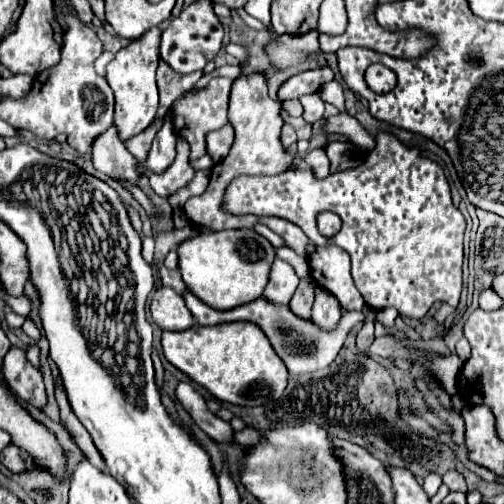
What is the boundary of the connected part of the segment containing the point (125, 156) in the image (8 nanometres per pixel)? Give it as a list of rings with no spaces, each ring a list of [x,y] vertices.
[[[111,124],[103,132],[103,136],[97,136],[93,140],[93,164],[99,172],[111,176],[111,178],[127,178],[131,182],[137,182],[139,174],[135,172],[137,160],[127,152],[125,144],[117,136],[117,126]]]

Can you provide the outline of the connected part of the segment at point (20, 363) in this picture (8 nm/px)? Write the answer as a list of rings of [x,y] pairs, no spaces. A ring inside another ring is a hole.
[[[11,348],[3,358],[3,378],[9,388],[25,402],[43,410],[47,404],[47,392],[43,384],[43,372],[29,364],[25,350]]]

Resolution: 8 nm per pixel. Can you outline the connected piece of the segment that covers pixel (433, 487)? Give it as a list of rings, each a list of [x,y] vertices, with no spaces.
[[[427,474],[425,476],[425,480],[423,480],[423,488],[425,488],[425,492],[427,492],[427,496],[431,498],[435,492],[437,492],[437,488],[441,486],[441,476],[439,474]]]

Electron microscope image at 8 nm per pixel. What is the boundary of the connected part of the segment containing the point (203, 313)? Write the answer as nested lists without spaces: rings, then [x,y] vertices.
[[[185,290],[183,298],[185,298],[185,304],[187,304],[189,312],[203,326],[221,324],[221,322],[235,322],[235,320],[247,320],[247,322],[257,324],[265,332],[265,336],[269,338],[273,350],[285,362],[285,366],[287,366],[291,376],[309,374],[309,372],[317,372],[321,368],[327,368],[337,358],[337,354],[339,354],[349,330],[357,322],[363,322],[363,312],[343,312],[339,324],[333,330],[325,332],[313,320],[301,320],[301,318],[293,316],[293,312],[289,312],[289,306],[273,304],[269,300],[263,300],[263,296],[253,300],[253,302],[249,302],[249,304],[243,304],[241,308],[233,308],[233,310],[213,310],[209,306],[205,306],[199,298],[195,298],[189,290]]]

